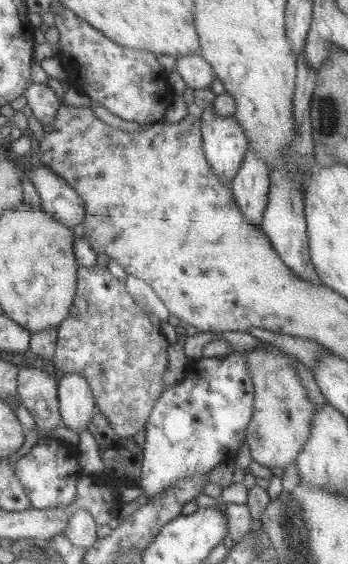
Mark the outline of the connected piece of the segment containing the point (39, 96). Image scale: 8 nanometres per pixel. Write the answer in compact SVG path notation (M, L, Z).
M32 83L22 94L31 114L39 121L41 127L53 121L59 108L59 98L47 85Z

